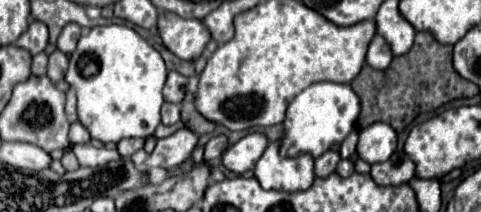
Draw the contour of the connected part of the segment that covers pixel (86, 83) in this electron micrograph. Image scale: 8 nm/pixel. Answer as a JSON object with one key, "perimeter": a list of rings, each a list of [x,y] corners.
{"perimeter":[[[108,24],[84,32],[78,40],[78,48],[70,54],[66,82],[76,88],[80,124],[102,144],[116,144],[122,138],[148,138],[154,134],[160,124],[166,74],[162,56],[144,38],[128,26]]]}

